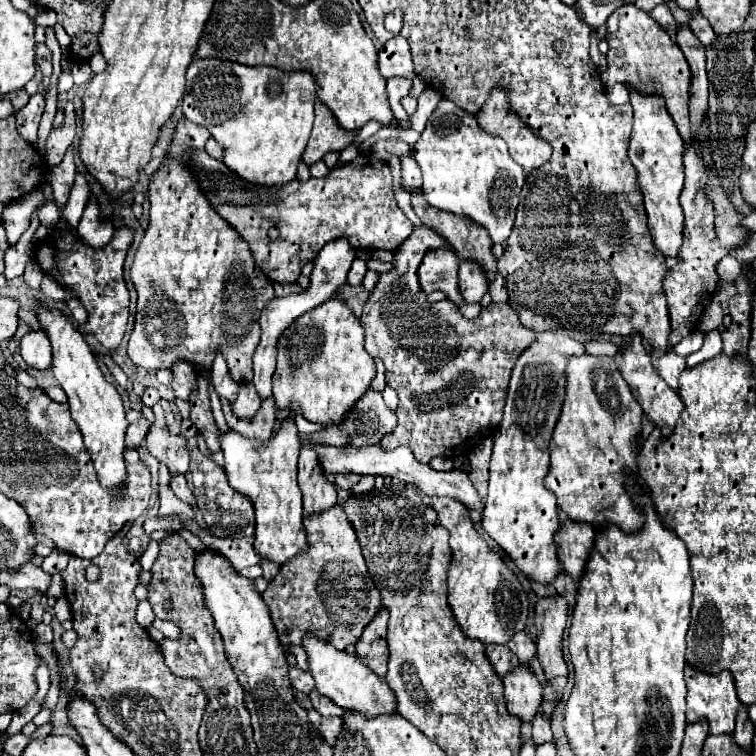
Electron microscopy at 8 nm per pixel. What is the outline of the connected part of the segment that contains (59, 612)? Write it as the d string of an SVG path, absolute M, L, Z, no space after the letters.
M57 600L57 602L55 602L55 606L53 606L53 610L55 610L55 618L57 618L59 622L71 620L71 608L69 608L69 600Z

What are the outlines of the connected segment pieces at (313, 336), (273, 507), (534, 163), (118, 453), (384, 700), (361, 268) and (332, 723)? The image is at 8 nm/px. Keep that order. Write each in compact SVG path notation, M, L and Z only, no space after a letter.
M327 300L299 316L277 342L273 396L277 410L299 408L303 418L319 426L337 426L349 408L369 390L375 362L365 350L365 334L347 304Z
M293 416L283 422L269 442L257 442L243 438L235 432L221 434L221 450L225 454L225 474L231 488L241 492L253 502L255 508L255 552L261 560L269 560L277 566L287 564L293 556L305 552L305 528L303 528L303 504L301 490L297 486L297 460L301 440Z
M495 88L495 90L491 92L491 98L487 100L487 104L485 104L485 106L481 108L481 112L477 114L479 126L483 128L483 132L489 132L489 134L493 134L493 136L501 136L501 138L507 142L507 146L509 146L511 158L513 158L517 164L521 164L525 172L531 172L531 170L535 170L535 168L541 168L541 166L551 158L551 146L549 146L549 142L541 140L537 134L533 134L533 132L519 120L517 114L509 112L509 104L507 104L505 100L507 100L507 98L505 98L503 90L501 90L501 88Z
M41 304L39 320L43 322L45 332L53 346L51 370L53 370L59 386L65 390L65 394L69 398L67 404L69 404L71 418L75 420L75 424L81 430L81 436L83 436L85 448L93 460L97 478L101 480L101 486L105 490L117 492L123 488L125 476L127 476L125 458L123 458L123 450L125 450L123 438L125 438L125 430L127 430L129 422L125 418L125 408L123 408L121 396L119 396L117 388L103 378L99 366L97 366L97 360L91 354L91 350L85 344L79 330L75 330L71 326L71 322L59 310L49 310Z
M305 636L303 648L307 652L311 676L317 682L319 694L327 696L343 710L355 710L369 718L381 716L381 714L395 714L397 698L393 696L393 690L387 686L385 680L381 680L365 664L361 664L361 660L355 654L351 656L347 652L341 652L333 648L329 642L317 640L315 636Z
M357 258L352 263L352 266L347 275L347 283L351 286L359 286L367 272L366 261Z
M309 710L309 720L311 720L311 724L317 728L317 732L321 734L321 738L327 742L327 744L331 744L331 746L335 746L337 744L337 738L339 738L339 734L343 732L343 728L345 728L345 724L343 724L343 720L341 718L325 718L325 716L321 716L317 710Z

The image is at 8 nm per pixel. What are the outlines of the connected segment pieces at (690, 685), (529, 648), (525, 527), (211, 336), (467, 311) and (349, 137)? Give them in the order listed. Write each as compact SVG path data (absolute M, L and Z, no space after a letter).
M685 668L685 682L687 682L687 722L707 720L709 734L733 734L735 716L739 712L741 702L737 700L735 682L729 672L721 672L717 676L697 672L693 668Z
M519 632L513 636L513 640L509 642L509 648L513 650L513 654L519 658L519 664L521 666L529 666L537 654L537 648L535 648L535 642L525 634L525 632Z
M539 334L517 358L509 382L505 416L493 432L495 446L489 468L489 496L485 500L481 526L503 548L511 562L529 580L539 584L553 584L563 570L555 546L555 534L559 530L557 502L553 492L543 486L543 478L549 470L547 444L565 396L565 364L569 356L579 356L583 352L583 344L565 334Z
M189 120L179 122L161 168L149 178L147 200L151 218L131 266L131 282L135 284L139 300L127 354L135 366L145 370L171 370L177 360L209 368L215 352L221 352L227 360L233 380L237 384L247 384L253 378L251 356L261 336L261 328L255 320L259 320L261 310L275 296L275 292L273 284L267 280L261 268L257 268L247 242L237 236L237 232L211 208L211 204L201 194L195 176L185 166L187 148L203 150L207 140L209 132L203 126L191 124Z
M459 292L459 304L457 304L461 314L469 319L469 320L473 320L473 318L477 318L477 316L479 314L481 314L481 304L478 302L478 303L473 303L473 304L469 304L469 303L466 303L460 292Z
M315 102L315 122L313 132L309 138L309 144L303 154L303 162L307 166L319 162L327 152L341 152L345 150L355 138L355 132L345 132L339 128L337 120L329 112L329 108L323 102Z

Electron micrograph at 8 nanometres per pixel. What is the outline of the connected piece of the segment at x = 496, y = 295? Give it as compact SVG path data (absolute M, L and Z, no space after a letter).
M497 274L495 280L489 285L489 293L495 303L506 303L508 291L504 278Z

